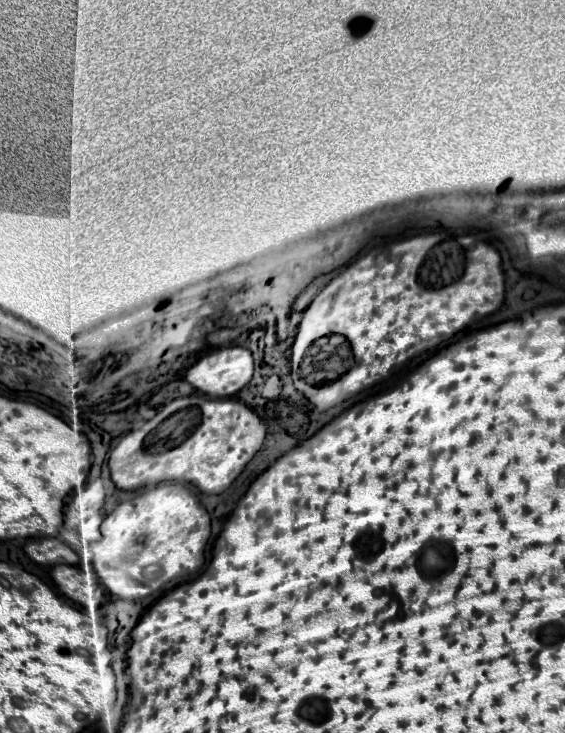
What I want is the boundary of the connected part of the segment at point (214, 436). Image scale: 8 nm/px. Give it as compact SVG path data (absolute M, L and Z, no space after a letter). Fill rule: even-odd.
M195 392L191 396L175 398L173 402L161 406L157 414L149 422L145 422L145 426L125 434L109 456L109 470L119 490L139 490L155 486L159 482L175 480L175 482L189 482L203 494L221 494L243 472L245 464L261 448L263 440L265 440L265 426L249 406L245 406L235 398L217 400Z

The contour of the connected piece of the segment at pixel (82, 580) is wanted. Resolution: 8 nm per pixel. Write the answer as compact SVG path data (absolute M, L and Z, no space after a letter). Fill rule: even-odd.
M57 564L53 566L51 576L59 592L71 602L83 606L83 610L97 610L101 606L105 590L93 568Z

